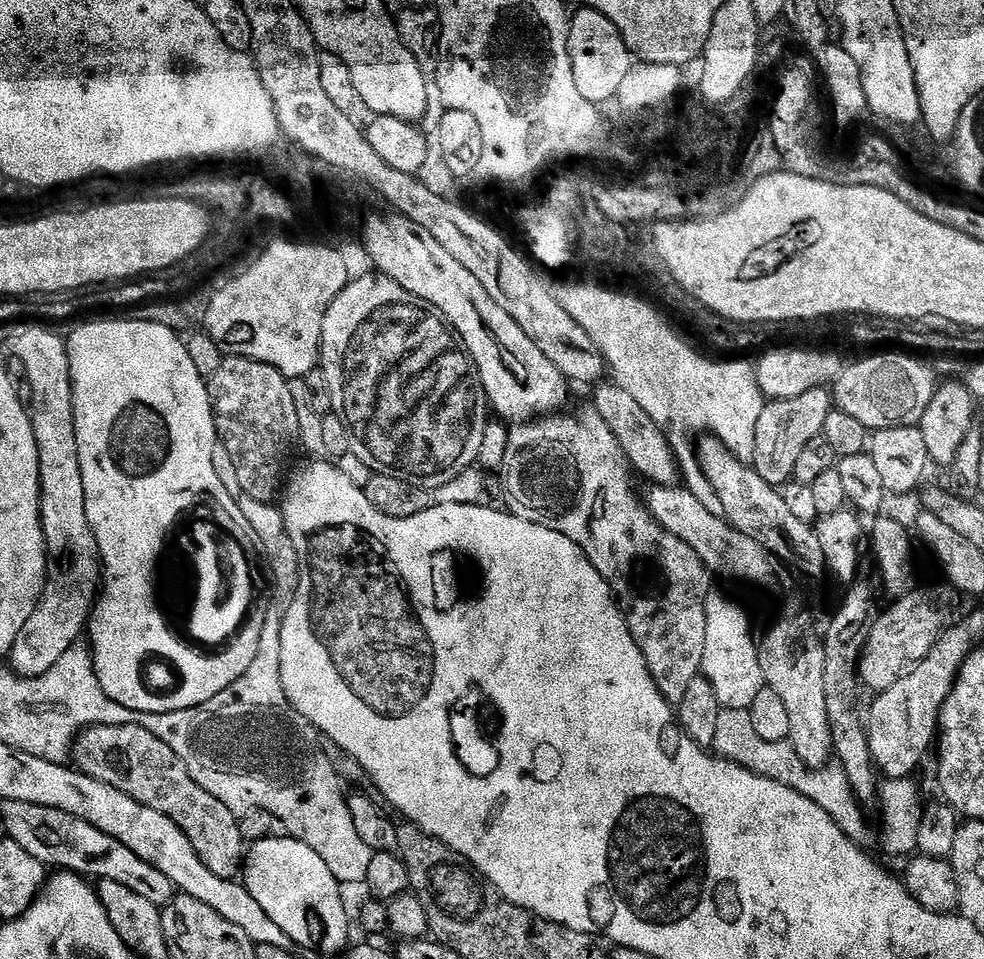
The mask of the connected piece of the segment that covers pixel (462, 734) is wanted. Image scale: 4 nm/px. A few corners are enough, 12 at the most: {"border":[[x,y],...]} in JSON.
{"border":[[478,682],[448,707],[452,756],[471,780],[504,761],[504,708]]}

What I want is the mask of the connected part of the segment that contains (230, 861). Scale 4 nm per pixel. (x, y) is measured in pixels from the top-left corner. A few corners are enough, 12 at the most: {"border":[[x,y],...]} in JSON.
{"border":[[99,724],[70,756],[90,778],[166,814],[206,870],[241,875],[237,813],[161,738]]}

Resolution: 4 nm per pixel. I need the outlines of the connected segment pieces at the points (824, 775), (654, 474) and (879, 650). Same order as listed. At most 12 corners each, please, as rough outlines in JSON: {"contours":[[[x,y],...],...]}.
{"contours":[[[723,709],[715,755],[798,790],[844,833],[864,816],[838,762],[808,768],[789,740],[762,742],[748,709]],[[601,383],[594,411],[629,465],[673,487],[678,461],[666,433],[631,394]],[[924,592],[904,593],[872,621],[859,680],[890,690],[942,631]]]}

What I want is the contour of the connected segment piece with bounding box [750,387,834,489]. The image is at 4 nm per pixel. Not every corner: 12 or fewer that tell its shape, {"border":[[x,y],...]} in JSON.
{"border":[[827,387],[768,400],[751,467],[771,487],[792,480],[802,449],[824,435]]}

